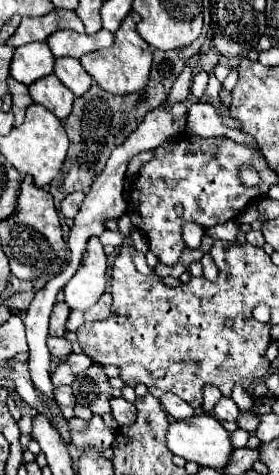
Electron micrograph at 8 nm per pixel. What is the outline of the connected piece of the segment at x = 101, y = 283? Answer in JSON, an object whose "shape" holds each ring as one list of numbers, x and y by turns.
{"shape":[[93,236,87,242,87,250,83,254,79,270,63,288,65,302,69,304,71,310,87,310,105,292,105,284,107,284,107,256,103,252,103,244,99,242,99,238]]}

